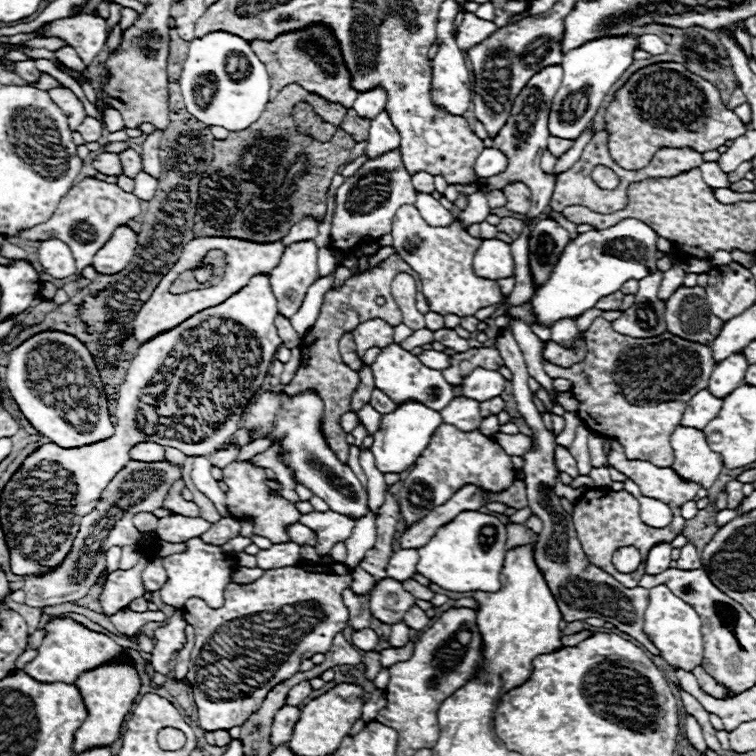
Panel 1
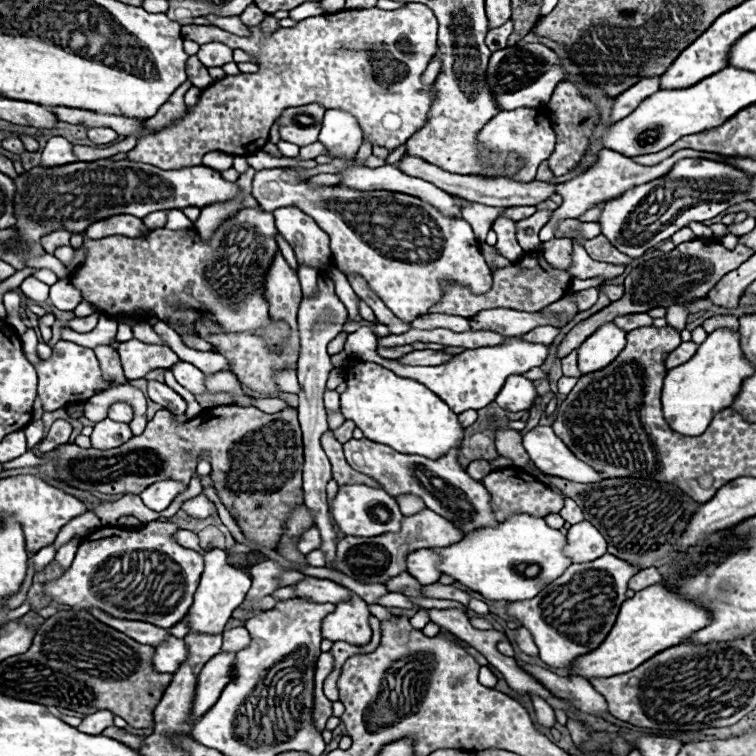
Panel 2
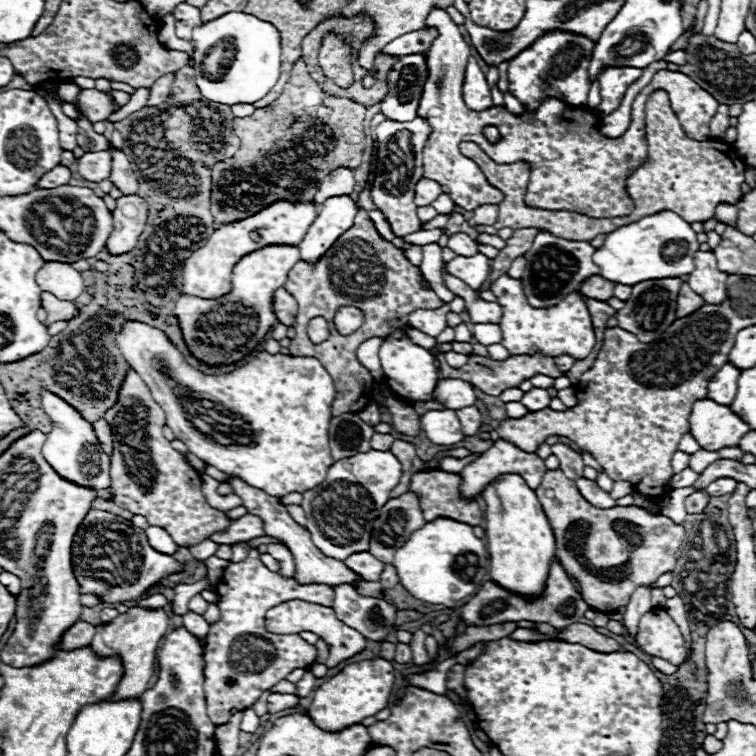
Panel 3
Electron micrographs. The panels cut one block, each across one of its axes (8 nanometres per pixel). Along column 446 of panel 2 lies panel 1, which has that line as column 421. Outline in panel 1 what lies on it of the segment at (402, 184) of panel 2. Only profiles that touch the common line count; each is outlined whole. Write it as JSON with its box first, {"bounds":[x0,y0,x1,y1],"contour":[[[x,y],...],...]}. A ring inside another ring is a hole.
{"bounds":[414,192,454,226],"contour":[[[418,192],[418,202],[414,204],[422,218],[430,224],[430,226],[450,226],[454,216],[450,214],[450,210],[446,210],[438,200],[434,200],[430,194],[422,194]]]}

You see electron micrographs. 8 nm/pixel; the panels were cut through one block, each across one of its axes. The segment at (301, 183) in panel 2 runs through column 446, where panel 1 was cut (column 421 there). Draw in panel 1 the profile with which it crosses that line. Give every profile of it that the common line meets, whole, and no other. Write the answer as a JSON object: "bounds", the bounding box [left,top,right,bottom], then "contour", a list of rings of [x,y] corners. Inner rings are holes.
{"bounds":[392,206,502,316],"contour":[[[400,206],[394,216],[392,226],[394,248],[402,256],[402,260],[416,270],[422,280],[422,292],[430,302],[430,310],[436,314],[456,314],[456,316],[474,316],[480,308],[494,306],[502,300],[502,292],[498,282],[490,282],[486,278],[478,278],[472,272],[472,258],[482,242],[482,238],[472,238],[466,230],[460,228],[458,220],[454,220],[446,228],[434,228],[424,222],[418,208]]]}

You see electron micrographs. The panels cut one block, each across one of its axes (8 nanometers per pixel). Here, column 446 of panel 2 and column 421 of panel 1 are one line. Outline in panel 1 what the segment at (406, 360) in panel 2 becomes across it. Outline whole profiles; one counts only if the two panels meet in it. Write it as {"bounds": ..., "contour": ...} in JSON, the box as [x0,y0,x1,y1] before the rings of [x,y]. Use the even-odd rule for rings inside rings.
{"bounds":[420,350,452,370],"contour":[[[424,350],[420,354],[420,358],[422,358],[422,364],[424,366],[430,366],[434,370],[444,370],[452,362],[446,352],[438,352],[438,350]]]}

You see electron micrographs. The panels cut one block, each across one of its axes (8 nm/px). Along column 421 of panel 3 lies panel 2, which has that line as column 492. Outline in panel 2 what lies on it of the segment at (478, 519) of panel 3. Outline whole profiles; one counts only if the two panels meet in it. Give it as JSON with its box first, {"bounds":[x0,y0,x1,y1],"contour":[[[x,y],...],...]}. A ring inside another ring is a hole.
{"bounds":[482,468,564,522],"contour":[[[504,468],[504,470],[490,472],[486,478],[482,478],[482,484],[484,482],[492,496],[492,508],[500,522],[506,522],[514,514],[530,514],[536,518],[544,518],[546,514],[558,512],[564,502],[562,494],[558,494],[552,488],[548,488],[546,484],[538,482],[534,476],[530,476],[522,468]]]}

